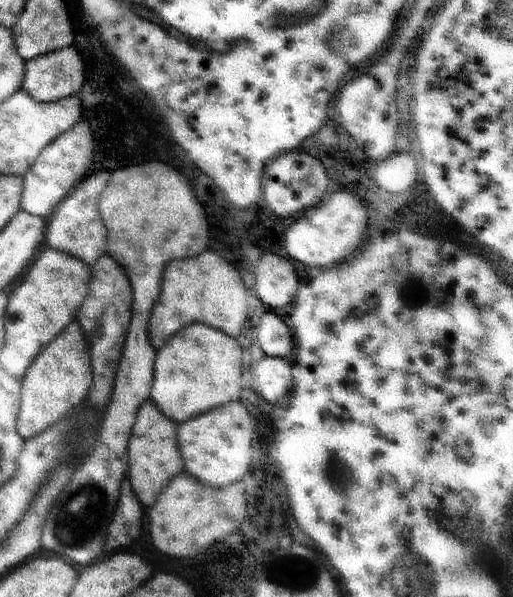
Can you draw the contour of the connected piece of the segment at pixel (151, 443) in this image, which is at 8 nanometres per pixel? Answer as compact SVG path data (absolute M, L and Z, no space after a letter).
M150 398L145 400L138 409L127 450L129 456L128 478L134 494L146 509L154 506L158 494L166 488L168 481L184 469L183 458L176 438L177 425L166 417Z

